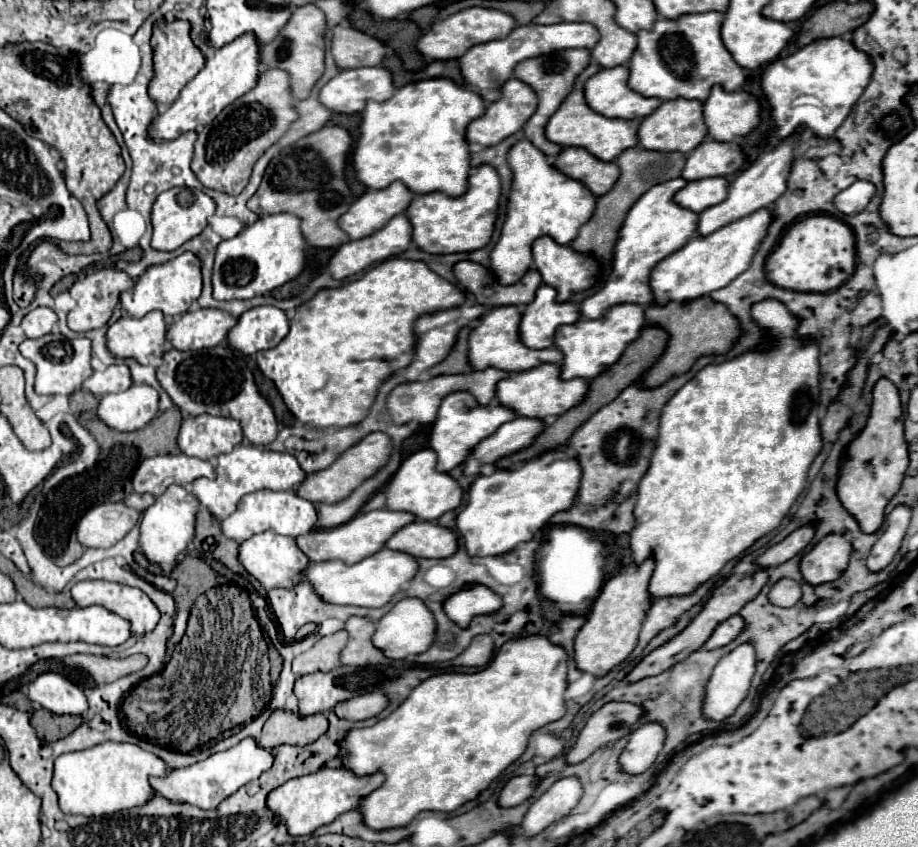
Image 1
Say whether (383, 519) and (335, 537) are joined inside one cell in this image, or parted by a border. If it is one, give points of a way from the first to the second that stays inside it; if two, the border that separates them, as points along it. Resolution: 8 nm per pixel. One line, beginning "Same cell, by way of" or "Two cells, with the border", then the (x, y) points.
Same cell, by way of (368, 520)

